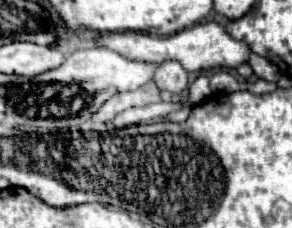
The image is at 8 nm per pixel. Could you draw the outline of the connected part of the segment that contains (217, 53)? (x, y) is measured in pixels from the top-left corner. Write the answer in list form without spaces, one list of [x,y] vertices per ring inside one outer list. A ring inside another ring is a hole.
[[[216,21],[196,23],[194,27],[186,27],[184,31],[174,33],[170,37],[150,37],[146,33],[108,33],[100,37],[100,45],[134,61],[150,61],[150,63],[178,61],[182,63],[182,67],[186,67],[188,73],[202,73],[208,69],[222,69],[222,67],[236,69],[238,65],[248,63],[252,53],[248,43],[230,37]]]

